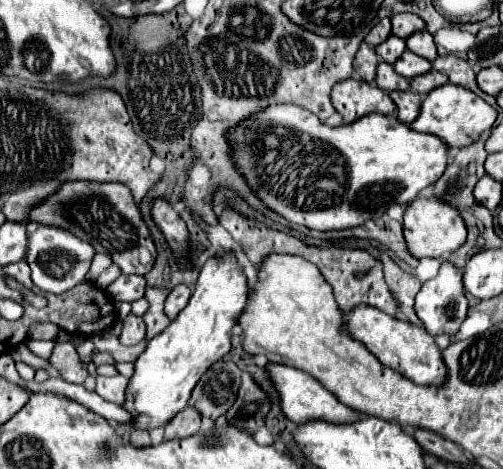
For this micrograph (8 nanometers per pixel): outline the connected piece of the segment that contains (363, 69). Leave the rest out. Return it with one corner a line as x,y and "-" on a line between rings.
365,41
361,43
359,47
359,53
355,57
355,75
367,83
373,83
375,81
375,71
377,71
377,65
379,65
379,59
377,59
377,53
373,47
369,47

